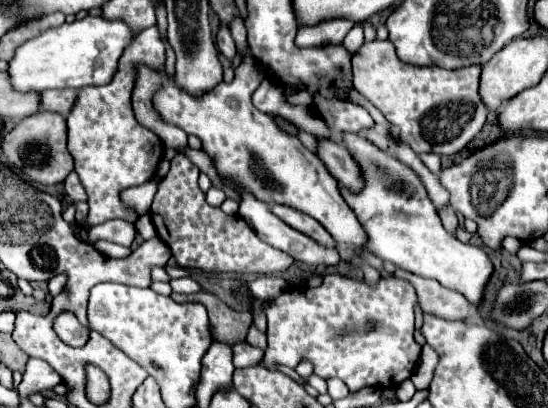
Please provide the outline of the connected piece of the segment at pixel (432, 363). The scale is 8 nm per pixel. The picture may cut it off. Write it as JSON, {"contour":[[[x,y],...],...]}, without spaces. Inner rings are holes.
{"contour":[[[416,331],[414,337],[416,337],[416,341],[422,345],[422,355],[420,355],[420,361],[418,361],[418,365],[416,365],[416,371],[412,373],[410,379],[412,379],[412,383],[416,385],[416,389],[426,389],[426,387],[430,385],[430,381],[432,381],[432,375],[434,375],[434,369],[436,369],[436,365],[438,365],[440,355],[426,343],[422,331]]]}

